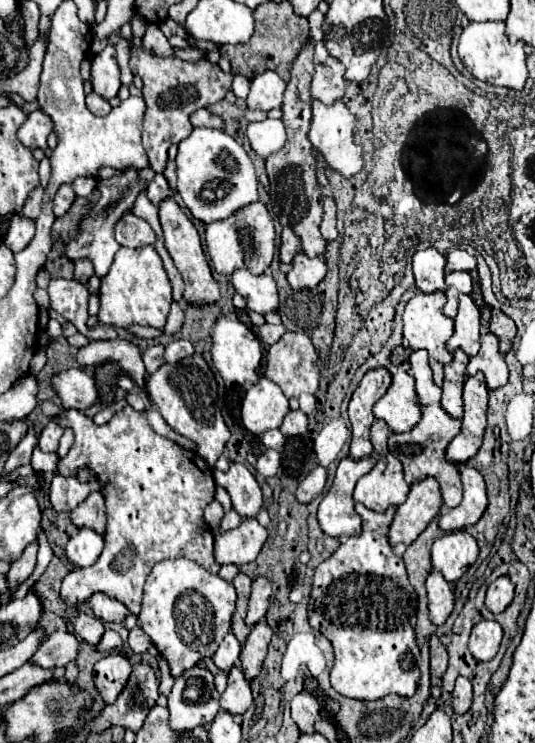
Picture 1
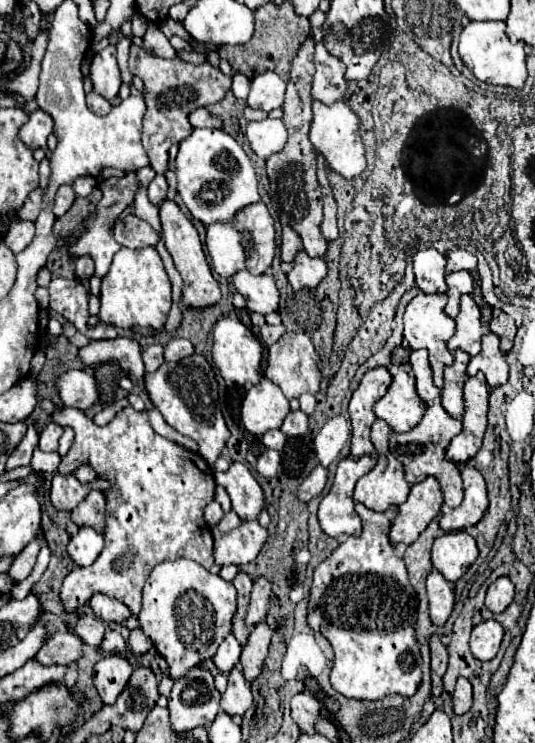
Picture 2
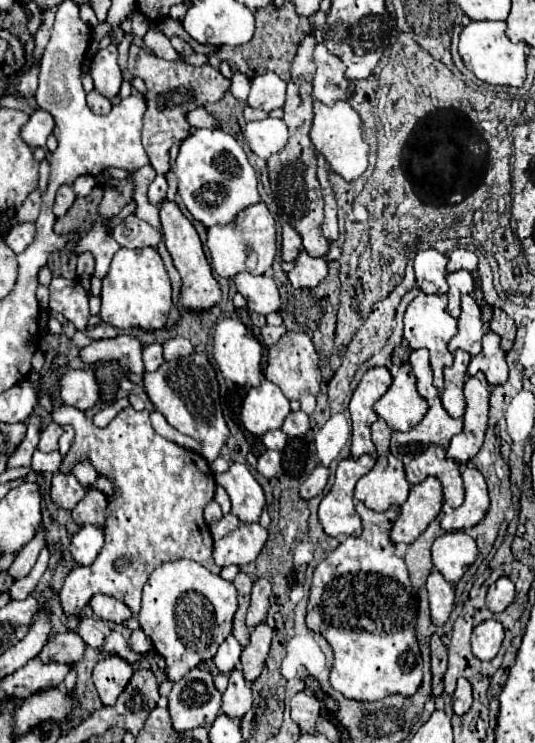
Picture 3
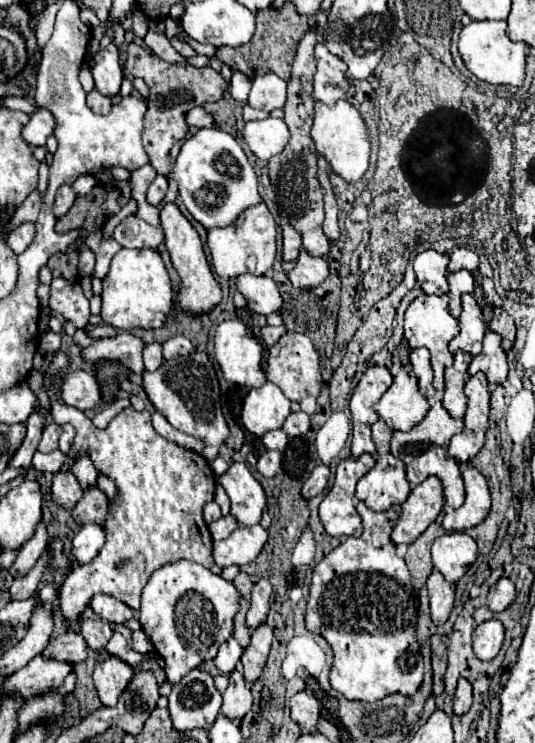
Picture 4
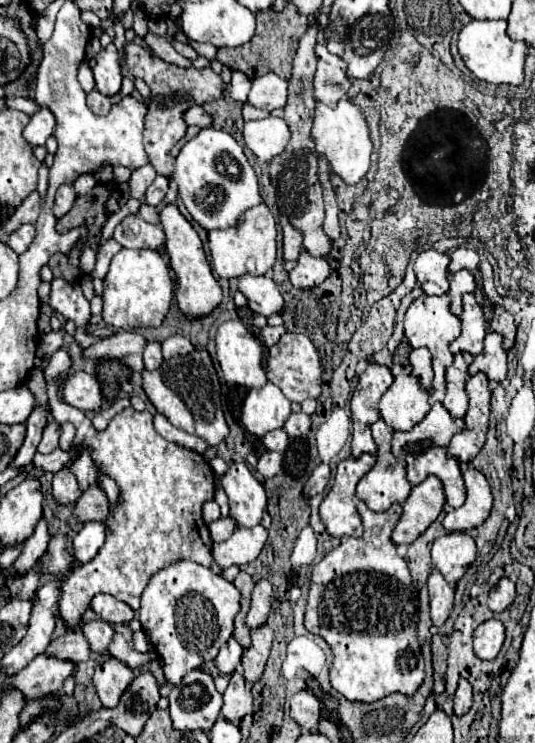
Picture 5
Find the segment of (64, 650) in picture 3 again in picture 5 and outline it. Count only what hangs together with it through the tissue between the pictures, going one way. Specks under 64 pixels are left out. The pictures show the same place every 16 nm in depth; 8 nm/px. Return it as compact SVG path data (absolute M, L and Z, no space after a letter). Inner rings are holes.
M68 630L66 634L60 634L58 638L52 638L52 644L48 644L44 656L56 656L58 660L72 660L74 664L88 660L90 646L82 632Z

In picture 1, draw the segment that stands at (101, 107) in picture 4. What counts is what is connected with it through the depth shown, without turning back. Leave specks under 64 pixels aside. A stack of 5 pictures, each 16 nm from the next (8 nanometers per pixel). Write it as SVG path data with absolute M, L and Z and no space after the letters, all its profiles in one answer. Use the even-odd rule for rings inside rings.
M94 92L86 96L86 108L88 108L92 114L96 114L96 116L104 116L104 114L108 114L108 112L112 110L112 106L108 104L108 100L100 98L100 96L94 94Z

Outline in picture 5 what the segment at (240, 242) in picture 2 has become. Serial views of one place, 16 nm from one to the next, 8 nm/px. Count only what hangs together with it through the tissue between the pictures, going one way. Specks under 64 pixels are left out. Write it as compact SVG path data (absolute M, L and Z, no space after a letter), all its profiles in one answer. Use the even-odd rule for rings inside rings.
M258 204L240 216L238 224L208 232L212 268L220 278L238 278L242 274L266 274L276 260L276 222L266 204Z

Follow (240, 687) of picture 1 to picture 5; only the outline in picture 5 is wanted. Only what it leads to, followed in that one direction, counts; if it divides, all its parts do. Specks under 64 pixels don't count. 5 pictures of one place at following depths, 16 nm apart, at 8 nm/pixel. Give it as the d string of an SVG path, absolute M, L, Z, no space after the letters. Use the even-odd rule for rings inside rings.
M234 670L230 676L230 684L224 692L224 706L222 716L230 722L242 720L248 712L252 712L252 692L250 684L244 680L240 670Z

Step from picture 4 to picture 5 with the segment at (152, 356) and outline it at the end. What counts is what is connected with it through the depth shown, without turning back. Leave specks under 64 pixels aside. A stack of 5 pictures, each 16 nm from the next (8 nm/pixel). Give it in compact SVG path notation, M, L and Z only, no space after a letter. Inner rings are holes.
M152 342L144 348L144 366L146 370L156 370L162 364L162 348L158 342Z

